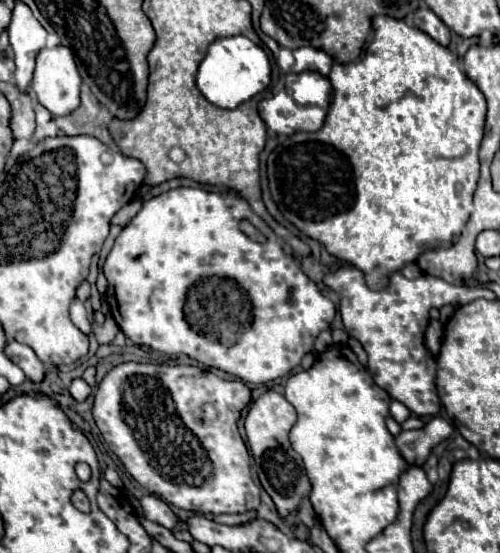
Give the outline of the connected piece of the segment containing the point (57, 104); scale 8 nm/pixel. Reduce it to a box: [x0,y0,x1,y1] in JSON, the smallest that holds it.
[31,46,81,116]

